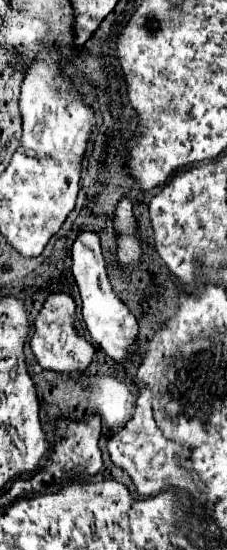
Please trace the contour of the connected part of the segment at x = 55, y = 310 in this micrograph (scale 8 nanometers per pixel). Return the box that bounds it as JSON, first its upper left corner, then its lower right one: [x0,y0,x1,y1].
[30,291,94,373]

